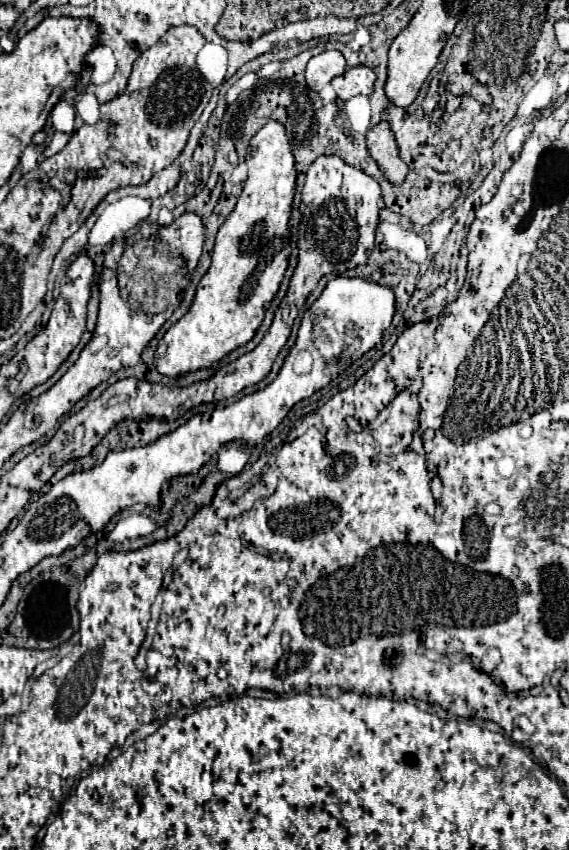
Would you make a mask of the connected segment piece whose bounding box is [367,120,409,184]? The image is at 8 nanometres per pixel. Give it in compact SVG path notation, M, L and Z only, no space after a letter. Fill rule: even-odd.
M387 120L379 122L367 132L367 148L373 160L379 164L385 178L389 178L389 182L401 184L407 178L409 166L399 156L395 134Z

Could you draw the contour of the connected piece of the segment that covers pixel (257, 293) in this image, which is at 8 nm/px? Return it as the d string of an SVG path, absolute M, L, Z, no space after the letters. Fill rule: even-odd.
M269 120L251 138L251 152L247 158L247 166L249 166L249 176L247 176L245 188L237 200L235 210L219 228L215 248L213 248L211 268L207 270L201 284L197 286L197 294L189 312L179 322L175 322L157 344L155 366L165 376L181 376L191 370L209 368L231 350L247 344L259 330L271 300L279 292L279 286L291 256L291 250L287 250L289 220L291 220L291 206L293 206L295 188L297 188L295 156L293 156L285 126L281 122Z

